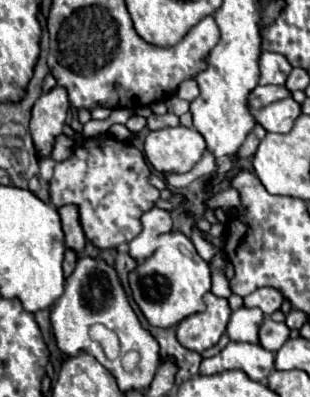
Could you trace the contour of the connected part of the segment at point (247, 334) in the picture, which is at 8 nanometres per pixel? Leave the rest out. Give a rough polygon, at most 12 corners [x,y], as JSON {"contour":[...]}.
{"contour":[[259,308],[231,314],[227,336],[233,342],[257,344],[263,322]]}

